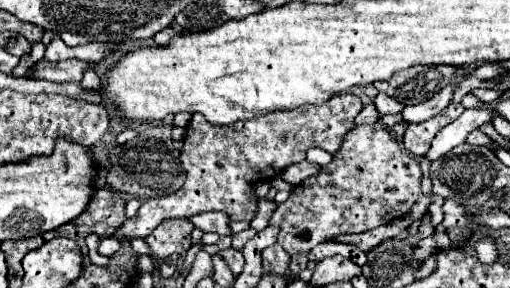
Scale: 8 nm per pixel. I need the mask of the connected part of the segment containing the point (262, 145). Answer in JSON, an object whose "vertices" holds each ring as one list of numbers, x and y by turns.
{"vertices":[[340,94,330,98,324,106,300,106,296,110,274,111,260,118,236,122,232,126,212,126,202,114,194,114,186,126,184,150,180,162,186,170,184,186,170,196,148,198,142,202,136,216,128,218,112,236,100,238,98,250,104,256,112,256,120,250,124,240,146,238,160,222,168,218,190,218,198,212,220,210,232,220,252,220,256,212,256,200,250,196,252,184,260,180,272,180,294,162,306,158,306,150,312,146,324,148,334,154,340,148,344,134,354,126,354,116,362,110,362,102,354,94]]}

